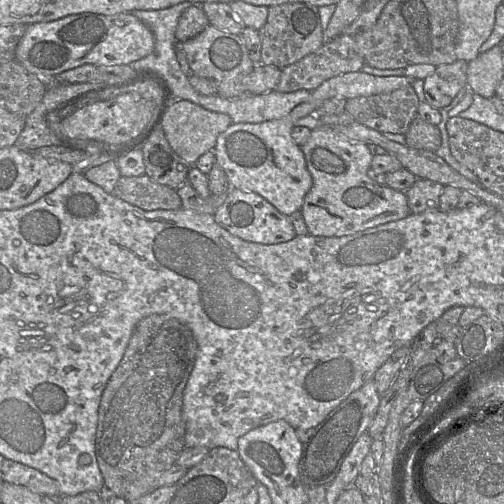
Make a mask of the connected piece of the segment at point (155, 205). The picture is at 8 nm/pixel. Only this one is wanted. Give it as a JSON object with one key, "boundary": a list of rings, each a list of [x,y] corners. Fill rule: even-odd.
{"boundary":[[[145,174],[121,176],[111,194],[147,211],[181,208],[181,199],[175,189],[159,184]]]}

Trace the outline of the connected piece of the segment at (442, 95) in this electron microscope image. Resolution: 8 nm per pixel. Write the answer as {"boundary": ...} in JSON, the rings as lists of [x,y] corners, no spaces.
{"boundary":[[[456,60],[452,64],[437,66],[424,81],[425,101],[438,110],[448,106],[467,86],[468,62]]]}

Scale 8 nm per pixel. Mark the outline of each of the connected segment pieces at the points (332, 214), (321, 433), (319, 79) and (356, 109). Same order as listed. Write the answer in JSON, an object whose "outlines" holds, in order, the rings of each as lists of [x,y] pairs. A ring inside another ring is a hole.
{"outlines":[[[[321,125],[312,130],[301,149],[312,177],[311,189],[300,209],[310,235],[321,237],[352,235],[403,219],[411,213],[404,192],[379,185],[368,177],[367,171],[373,158],[368,145],[353,142],[335,129]]],[[[373,380],[352,392],[336,406],[322,422],[311,428],[311,435],[302,445],[298,465],[299,480],[306,488],[329,485],[337,476],[340,467],[359,437],[368,431],[377,412],[381,396]]],[[[341,34],[333,40],[326,41],[317,51],[307,55],[300,61],[284,69],[275,90],[291,93],[298,90],[316,90],[323,82],[341,74],[361,71],[365,65],[363,58],[357,51],[355,36]]],[[[410,85],[392,92],[346,100],[345,111],[356,122],[380,133],[405,134],[420,101]]]]}

